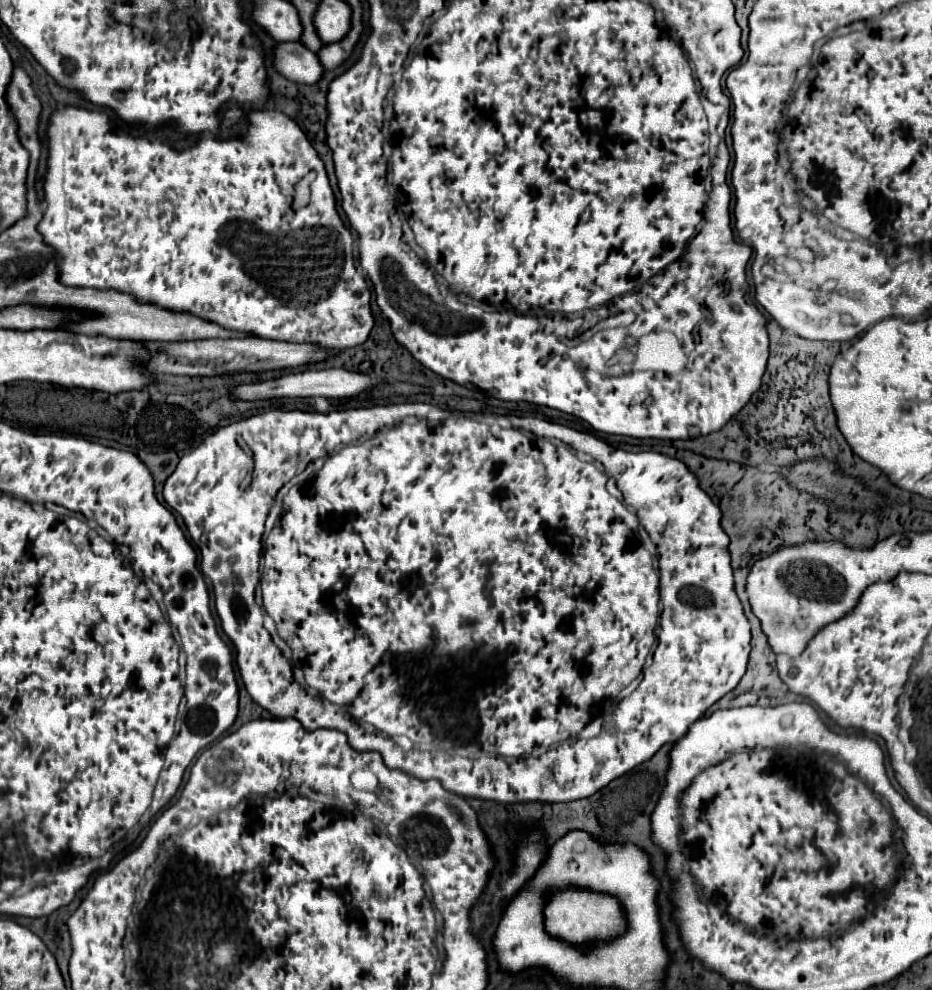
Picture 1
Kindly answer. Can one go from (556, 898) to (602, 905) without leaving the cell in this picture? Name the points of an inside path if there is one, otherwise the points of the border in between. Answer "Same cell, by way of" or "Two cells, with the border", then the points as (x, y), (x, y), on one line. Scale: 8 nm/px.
Same cell, by way of (579, 909)

